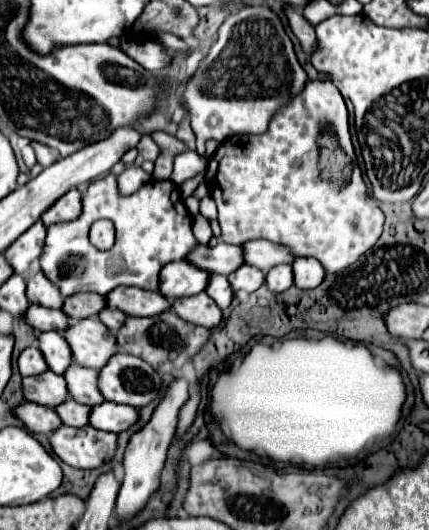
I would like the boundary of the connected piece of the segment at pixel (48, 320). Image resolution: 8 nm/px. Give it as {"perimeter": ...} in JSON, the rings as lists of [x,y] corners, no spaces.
{"perimeter":[[[31,305],[25,315],[25,321],[39,331],[57,331],[63,335],[65,327],[69,325],[71,319],[63,311],[53,311],[53,309],[47,309],[41,305]]]}

